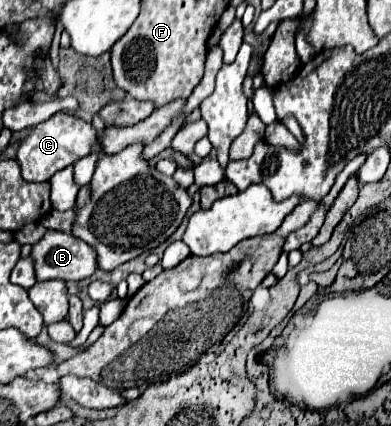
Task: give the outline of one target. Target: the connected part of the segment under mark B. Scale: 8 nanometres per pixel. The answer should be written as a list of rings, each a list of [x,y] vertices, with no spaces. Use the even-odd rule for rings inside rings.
[[[50,230],[34,244],[32,258],[36,262],[38,280],[84,280],[98,268],[94,248],[74,234]]]

